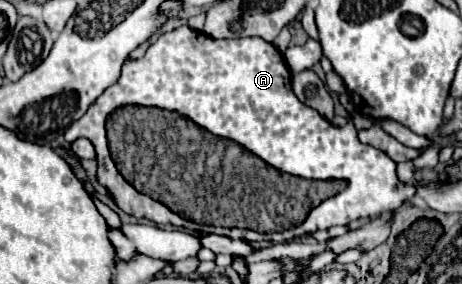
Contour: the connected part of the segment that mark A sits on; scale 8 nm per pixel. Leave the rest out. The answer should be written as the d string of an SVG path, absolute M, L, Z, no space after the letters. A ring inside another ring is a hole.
M180 26L172 32L162 34L144 54L144 58L140 60L126 60L122 66L122 76L120 80L110 86L92 106L90 110L76 120L64 134L66 140L74 142L78 138L88 138L94 148L96 148L96 158L98 158L98 182L112 194L116 206L120 210L124 210L126 214L132 214L136 218L146 218L158 224L174 224L180 228L186 228L190 232L202 232L202 234L224 234L230 238L240 238L240 240L248 240L248 242L273 242L283 243L308 234L308 232L316 232L316 230L324 230L330 226L338 226L338 224L350 224L358 218L366 218L366 216L376 216L382 212L392 212L394 208L398 208L402 202L408 202L414 198L414 186L412 184L400 184L398 176L396 176L396 164L380 150L362 144L358 140L358 132L354 128L352 122L348 122L344 128L332 126L326 118L322 118L316 110L308 108L306 104L302 104L296 94L292 92L290 86L290 70L284 62L284 56L280 58L280 50L274 48L274 44L262 40L262 38L234 38L234 40L214 40L202 32L196 32L188 26ZM122 106L154 106L154 108L162 108L162 110L174 110L180 112L184 116L188 116L190 120L194 120L198 126L206 128L208 132L216 134L216 136L224 136L230 138L234 142L238 142L240 146L244 146L246 150L250 150L252 154L256 154L258 158L262 158L264 162L268 162L270 166L274 166L276 170L282 172L290 172L294 176L300 178L314 178L314 180L344 180L346 188L342 192L338 192L332 198L326 198L318 208L313 208L306 220L294 228L284 230L282 232L272 232L270 234L254 232L254 230L240 230L240 228L214 228L214 226L202 226L196 222L190 222L186 218L180 218L178 214L174 214L168 206L164 206L162 202L138 192L132 184L128 184L122 174L118 172L118 168L114 166L112 158L110 158L110 150L108 150L108 140L106 140L106 120L108 116Z

